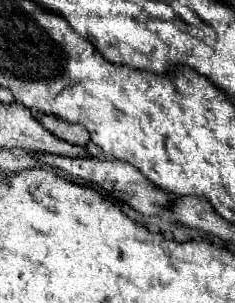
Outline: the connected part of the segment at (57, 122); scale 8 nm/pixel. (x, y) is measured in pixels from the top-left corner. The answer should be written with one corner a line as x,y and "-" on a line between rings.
42,112
36,116
40,120
40,124
52,132
54,136
70,142
70,144
78,144
78,146
86,146
90,142
90,134
86,132
84,126
80,124
70,124
66,120
60,120
58,116
44,116

